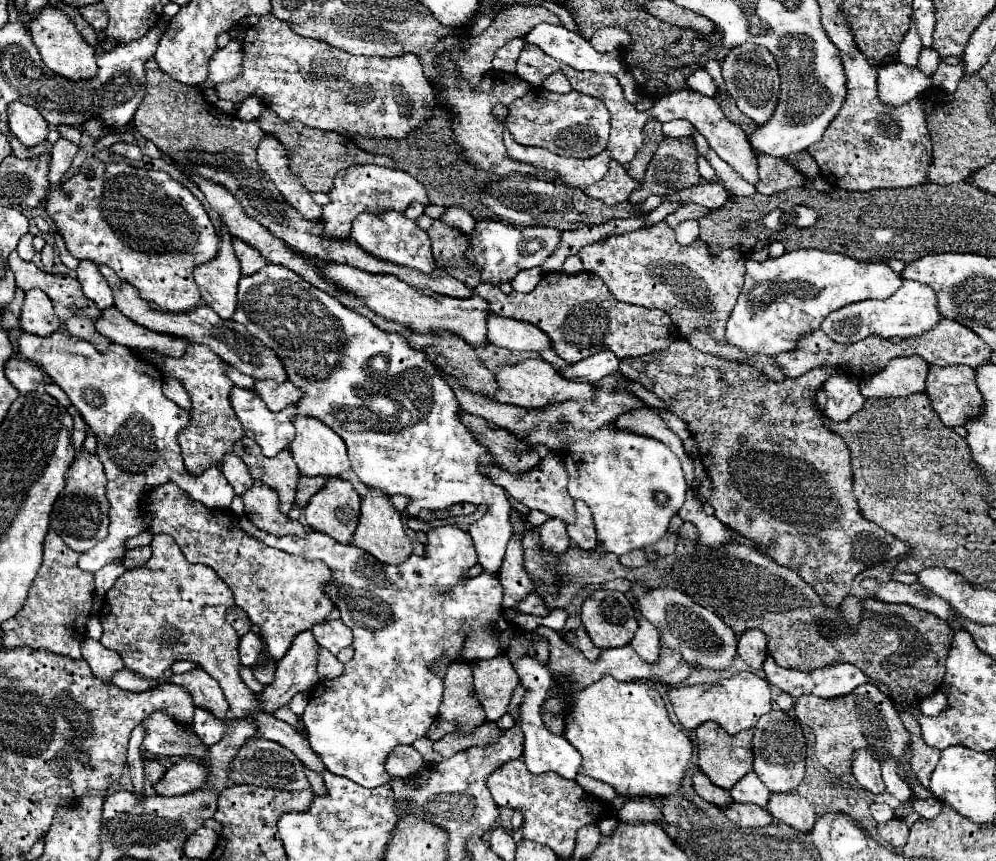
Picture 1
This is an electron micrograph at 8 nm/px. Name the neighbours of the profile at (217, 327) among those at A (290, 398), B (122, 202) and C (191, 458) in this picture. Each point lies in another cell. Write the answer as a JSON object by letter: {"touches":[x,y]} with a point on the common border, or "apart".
{"A":{"touches":[272,380]},"B":{"touches":[126,281]},"C":{"touches":[210,349]}}

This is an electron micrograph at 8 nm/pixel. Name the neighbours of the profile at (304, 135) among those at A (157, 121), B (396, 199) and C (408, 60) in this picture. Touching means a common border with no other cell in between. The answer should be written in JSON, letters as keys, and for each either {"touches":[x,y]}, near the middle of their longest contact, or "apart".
{"A":{"touches":[260,128]},"B":{"touches":[360,163]},"C":{"touches":[307,125]}}

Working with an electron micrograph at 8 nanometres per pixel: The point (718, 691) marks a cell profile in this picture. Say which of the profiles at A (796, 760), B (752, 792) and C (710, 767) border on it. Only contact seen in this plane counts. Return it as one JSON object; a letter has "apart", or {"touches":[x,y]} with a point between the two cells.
{"A":{"touches":[762,716]},"B":"apart","C":{"touches":[722,727]}}

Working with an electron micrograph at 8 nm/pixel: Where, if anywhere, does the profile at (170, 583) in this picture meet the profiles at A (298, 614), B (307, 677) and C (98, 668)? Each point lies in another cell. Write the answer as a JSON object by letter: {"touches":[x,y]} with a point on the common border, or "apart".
{"A":{"touches":[198,563]},"B":{"touches":[259,709]},"C":{"touches":[114,651]}}

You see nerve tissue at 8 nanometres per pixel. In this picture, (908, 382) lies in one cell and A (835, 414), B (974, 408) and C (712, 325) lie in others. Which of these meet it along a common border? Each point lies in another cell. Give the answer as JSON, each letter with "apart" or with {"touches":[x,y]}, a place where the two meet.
{"A":{"touches":[860,391]},"B":{"touches":[925,379]},"C":"apart"}

